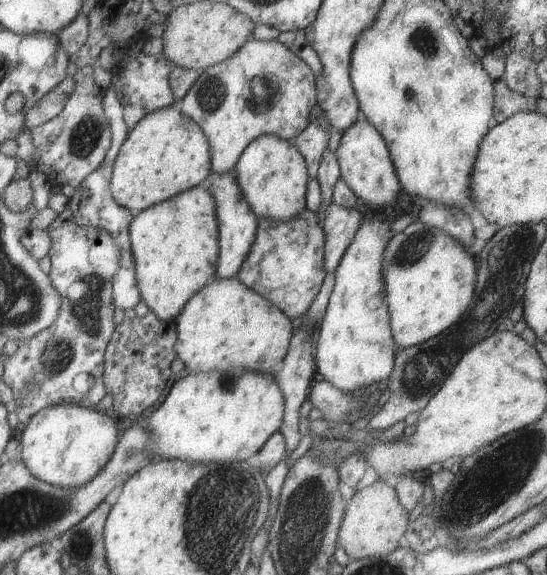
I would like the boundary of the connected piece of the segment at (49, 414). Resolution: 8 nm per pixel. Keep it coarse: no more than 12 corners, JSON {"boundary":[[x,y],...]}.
{"boundary":[[82,405],[32,415],[18,454],[51,485],[82,486],[112,456],[116,419]]}

